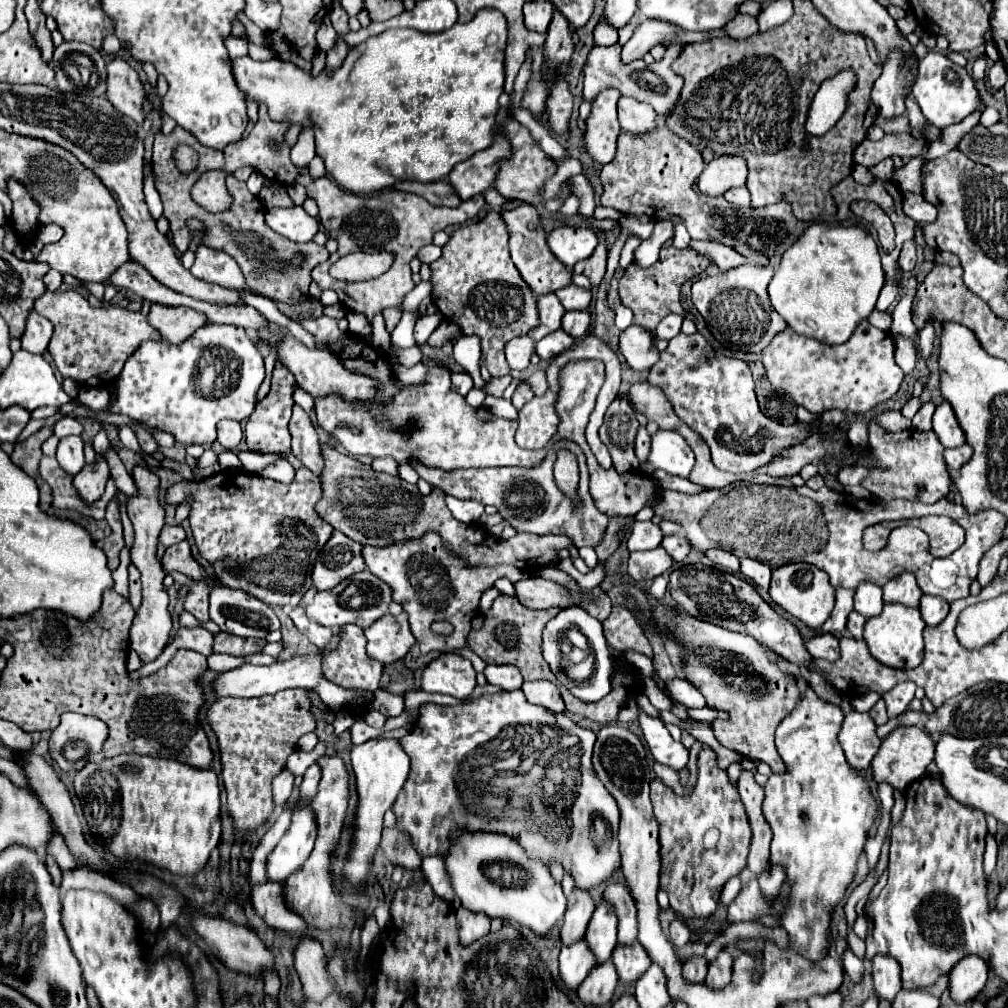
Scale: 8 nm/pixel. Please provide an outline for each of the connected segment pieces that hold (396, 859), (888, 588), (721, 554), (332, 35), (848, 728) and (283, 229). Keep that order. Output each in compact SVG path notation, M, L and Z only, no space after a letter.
M384 828L382 832L382 852L384 856L400 868L408 868L408 870L420 870L422 858L418 856L418 852L414 850L410 840L400 840L400 836L396 834L394 828Z
M902 572L898 578L884 586L884 602L900 602L904 606L918 606L922 590L918 588L916 576L912 572Z
M712 548L712 550L706 550L706 556L714 562L714 564L720 564L722 568L726 568L726 570L730 570L730 572L738 572L738 558L732 554L732 552L728 552L728 550L720 550L720 548Z
M324 18L324 22L322 22L316 38L318 38L318 48L320 48L320 52L328 52L332 46L336 46L336 32L334 32L334 28L330 26L330 20L328 20L328 18Z
M848 712L844 722L842 722L842 730L838 734L840 746L848 758L848 762L856 768L856 770L866 770L872 762L872 758L876 756L878 748L880 748L880 738L876 736L876 724L872 722L868 712Z
M300 206L270 208L266 210L266 222L274 232L294 242L310 242L312 236L318 232L318 220L308 216Z

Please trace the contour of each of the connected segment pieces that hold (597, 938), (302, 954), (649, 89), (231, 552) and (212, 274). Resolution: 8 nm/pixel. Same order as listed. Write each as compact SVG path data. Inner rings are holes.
M602 900L586 930L586 940L590 942L590 950L594 950L594 956L598 958L600 964L610 960L610 954L618 942L616 934L618 934L616 912L608 902Z
M300 938L294 948L294 968L298 972L306 998L322 1002L326 996L330 996L330 980L326 978L326 956L322 944L316 938Z
M614 44L610 48L592 48L582 74L584 74L584 98L586 100L594 100L598 96L600 90L604 90L606 86L618 86L620 94L624 96L634 96L640 102L650 104L658 116L668 116L670 110L676 106L678 98L680 98L680 90L684 80L672 72L670 64L672 60L680 54L680 46L672 46L666 50L664 60L662 62L654 62L650 66L644 64L644 60L634 60L632 64L620 64L620 46Z
M304 466L296 470L290 484L280 484L256 474L242 470L218 472L204 480L178 482L166 490L166 504L182 504L192 498L188 522L202 558L206 558L214 568L214 578L220 586L246 590L250 596L270 604L270 606L290 606L296 608L302 596L312 588L312 564L318 552L324 548L334 528L328 522L322 522L314 514L314 502L322 496L318 476L314 476Z
M198 246L194 254L196 254L196 260L194 260L190 272L196 278L224 286L228 290L258 294L256 290L246 286L246 278L242 274L242 270L234 262L234 258L230 258L226 252L214 250L214 248L208 248L208 246Z

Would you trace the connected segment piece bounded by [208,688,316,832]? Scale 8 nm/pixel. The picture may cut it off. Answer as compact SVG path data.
M287 689L260 698L224 698L218 700L210 712L208 722L220 742L222 780L228 794L228 810L238 830L256 830L274 812L272 778L284 770L286 758L296 750L302 734L316 728L310 714L310 700L304 689Z

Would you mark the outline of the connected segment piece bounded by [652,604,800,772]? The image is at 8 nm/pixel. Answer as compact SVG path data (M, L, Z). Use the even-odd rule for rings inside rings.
M658 604L652 620L658 628L670 628L680 634L678 640L684 644L688 654L682 668L688 680L706 696L710 708L726 710L730 714L728 722L714 722L716 740L744 758L766 762L772 772L782 772L786 766L782 766L782 760L778 758L774 730L794 710L800 692L794 678L786 676L776 666L778 656L746 634L728 632L714 624L690 618L670 606Z

